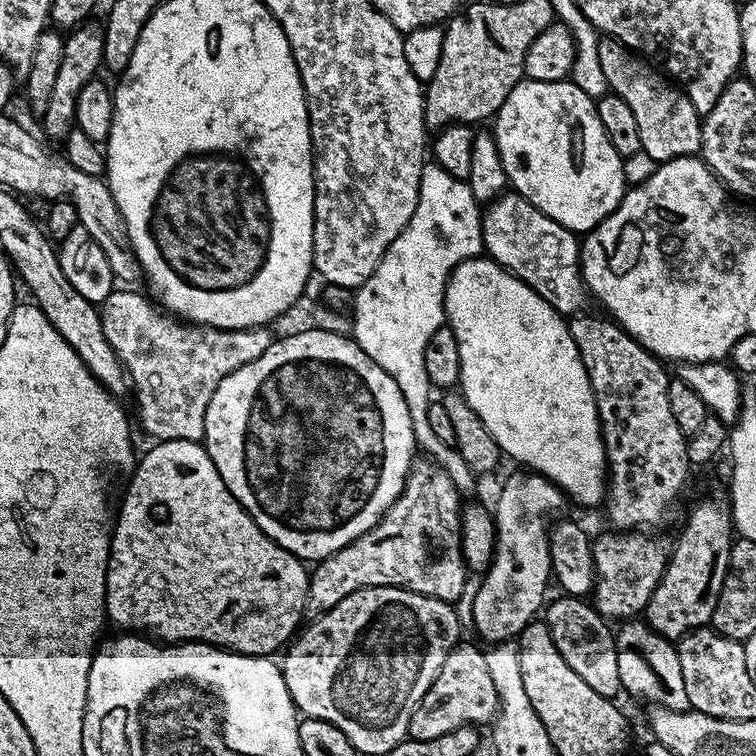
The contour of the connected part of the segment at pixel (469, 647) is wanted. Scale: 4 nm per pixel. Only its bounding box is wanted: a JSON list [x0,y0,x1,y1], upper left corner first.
[408,642,500,740]

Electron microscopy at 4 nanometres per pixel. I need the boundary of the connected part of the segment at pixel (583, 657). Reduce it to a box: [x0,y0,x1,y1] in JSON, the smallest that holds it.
[542,594,622,698]

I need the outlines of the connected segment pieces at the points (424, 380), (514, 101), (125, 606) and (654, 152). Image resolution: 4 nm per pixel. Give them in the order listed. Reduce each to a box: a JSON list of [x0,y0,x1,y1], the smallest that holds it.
[[351,162,483,490],[494,78,626,234],[104,440,310,657],[598,38,702,162]]

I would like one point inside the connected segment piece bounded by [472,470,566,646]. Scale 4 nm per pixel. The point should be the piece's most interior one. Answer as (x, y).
(514, 583)

